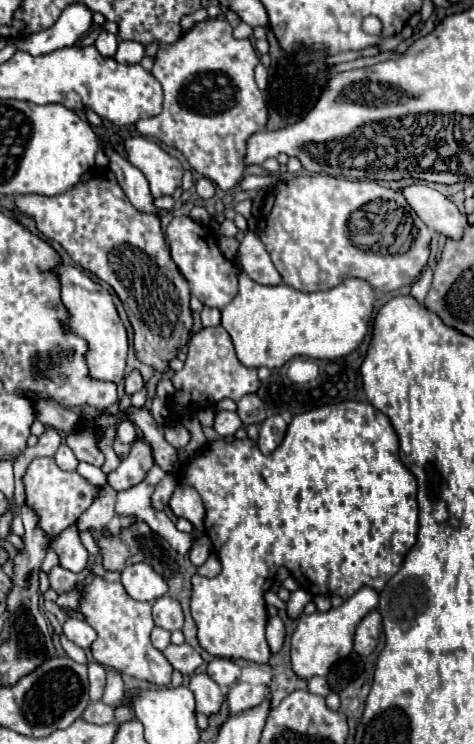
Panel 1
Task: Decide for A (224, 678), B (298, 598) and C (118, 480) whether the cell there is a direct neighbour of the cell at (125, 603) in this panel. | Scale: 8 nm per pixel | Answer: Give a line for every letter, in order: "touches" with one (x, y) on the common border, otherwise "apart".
A: apart
B: apart
C: apart

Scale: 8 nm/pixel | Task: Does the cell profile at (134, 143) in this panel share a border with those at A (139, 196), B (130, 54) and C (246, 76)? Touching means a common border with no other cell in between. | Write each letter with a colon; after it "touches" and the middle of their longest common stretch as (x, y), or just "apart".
A: touches (143, 175)
B: apart
C: touches (152, 138)

